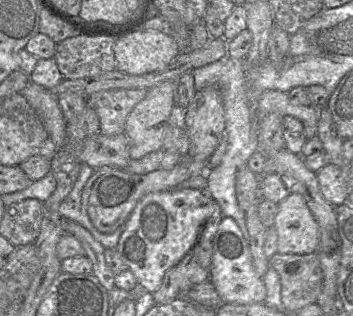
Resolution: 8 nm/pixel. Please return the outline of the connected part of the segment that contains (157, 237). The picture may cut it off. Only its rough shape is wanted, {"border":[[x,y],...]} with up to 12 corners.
{"border":[[206,191],[142,197],[116,251],[154,293],[215,210]]}

